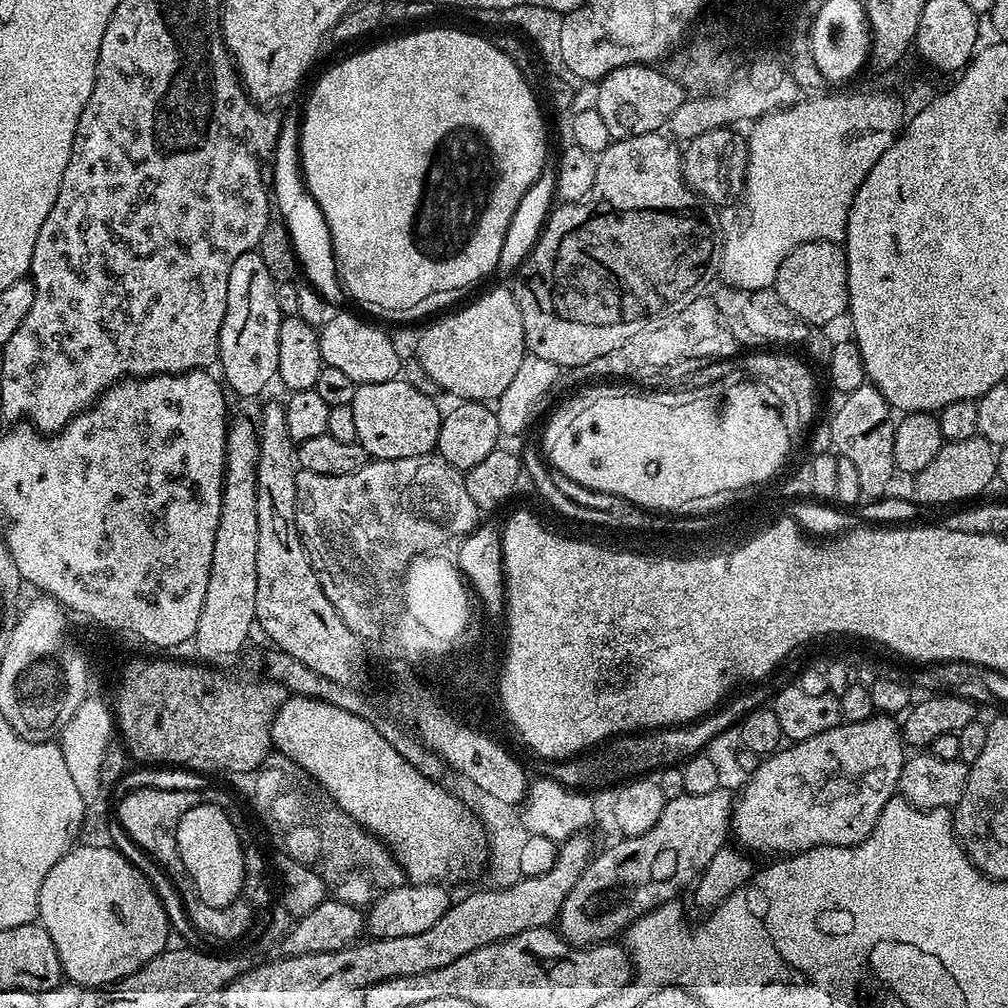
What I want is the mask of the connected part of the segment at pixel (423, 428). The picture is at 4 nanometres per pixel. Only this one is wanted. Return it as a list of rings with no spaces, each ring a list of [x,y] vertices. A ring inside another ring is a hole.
[[[403,378],[390,382],[356,385],[351,406],[354,427],[358,429],[356,443],[368,451],[374,460],[397,460],[427,456],[438,442],[442,408],[437,401],[410,386]]]

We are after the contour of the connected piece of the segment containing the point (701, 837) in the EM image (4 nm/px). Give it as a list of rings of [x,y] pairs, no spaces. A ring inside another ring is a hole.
[[[721,786],[710,790],[710,794],[685,794],[669,800],[658,822],[646,833],[638,837],[625,836],[618,839],[617,844],[610,845],[605,852],[597,851],[588,861],[582,878],[574,882],[574,890],[566,894],[566,902],[562,902],[558,917],[560,935],[576,948],[591,948],[612,942],[617,939],[619,932],[620,935],[627,933],[628,928],[645,912],[652,912],[661,904],[675,901],[676,895],[699,877],[710,858],[714,858],[714,854],[718,854],[718,850],[729,843],[734,796],[726,788]]]

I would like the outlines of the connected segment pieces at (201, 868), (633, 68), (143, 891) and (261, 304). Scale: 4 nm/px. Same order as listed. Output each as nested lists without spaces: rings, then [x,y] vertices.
[[[200,804],[186,814],[182,814],[177,828],[177,846],[184,852],[184,860],[188,868],[192,868],[192,876],[196,876],[196,884],[200,884],[200,892],[204,892],[204,900],[208,904],[228,904],[232,896],[242,896],[244,891],[244,845],[240,843],[240,833],[231,825],[230,818],[218,805]]]
[[[631,64],[606,74],[599,85],[596,109],[606,121],[606,130],[610,130],[613,140],[661,131],[666,118],[676,113],[678,106],[682,106],[686,99],[685,91],[656,66]]]
[[[84,844],[81,848],[77,846],[69,847],[64,853],[63,858],[59,860],[50,870],[50,874],[46,874],[46,878],[42,882],[42,890],[38,893],[38,920],[49,932],[50,938],[53,939],[54,949],[57,951],[60,959],[61,970],[63,975],[67,977],[71,983],[79,985],[81,989],[102,988],[116,981],[126,978],[130,974],[134,974],[142,966],[146,966],[146,962],[150,962],[155,956],[160,955],[169,947],[170,929],[168,927],[168,919],[166,918],[166,910],[162,906],[162,902],[158,898],[156,891],[150,886],[150,882],[130,863],[126,858],[122,858],[122,854],[111,846],[103,848],[100,844]]]
[[[255,250],[242,254],[242,258],[230,266],[218,368],[224,371],[223,383],[240,396],[256,396],[271,380],[277,379],[278,330],[282,317],[278,310],[276,285],[270,270],[266,270],[266,265],[262,263],[260,253]]]

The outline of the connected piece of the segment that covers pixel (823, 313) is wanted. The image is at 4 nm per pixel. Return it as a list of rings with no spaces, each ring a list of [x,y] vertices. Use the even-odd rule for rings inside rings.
[[[815,240],[798,246],[786,257],[782,266],[778,266],[774,290],[778,298],[786,302],[786,310],[805,320],[809,326],[824,326],[820,324],[843,317],[848,310],[848,263],[843,247],[835,240]]]

